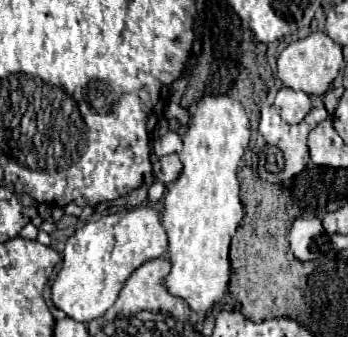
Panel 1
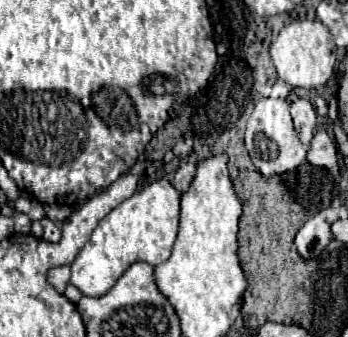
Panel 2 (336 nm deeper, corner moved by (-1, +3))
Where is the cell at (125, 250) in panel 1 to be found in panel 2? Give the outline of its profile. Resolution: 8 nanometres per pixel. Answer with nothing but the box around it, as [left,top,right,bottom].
[70,178,180,296]

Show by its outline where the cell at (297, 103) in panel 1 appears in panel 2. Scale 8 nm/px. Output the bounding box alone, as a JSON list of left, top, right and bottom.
[292,98,316,144]

